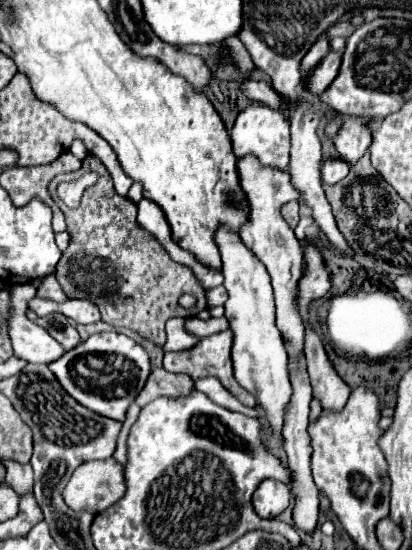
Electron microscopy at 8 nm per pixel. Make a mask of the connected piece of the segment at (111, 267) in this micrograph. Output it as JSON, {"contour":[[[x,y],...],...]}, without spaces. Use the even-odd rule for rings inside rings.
{"contour":[[[92,154],[84,158],[82,168],[72,172],[72,176],[82,176],[86,172],[96,172],[98,180],[96,184],[84,190],[78,208],[68,208],[56,196],[56,186],[62,182],[62,176],[66,174],[58,174],[48,184],[48,192],[52,200],[58,202],[60,210],[66,216],[68,234],[70,234],[70,244],[56,266],[56,278],[68,298],[92,300],[102,312],[102,322],[110,326],[128,328],[140,334],[144,340],[150,340],[156,346],[164,346],[166,320],[172,316],[190,318],[196,316],[200,310],[204,310],[206,308],[204,288],[194,278],[190,268],[170,260],[170,256],[156,242],[156,238],[146,234],[146,230],[138,226],[136,204],[116,194],[108,170]],[[106,278],[114,278],[110,282],[116,282],[118,288],[114,294],[110,292],[110,288],[106,288]],[[182,294],[192,294],[196,298],[196,306],[182,308],[178,304]]]}

